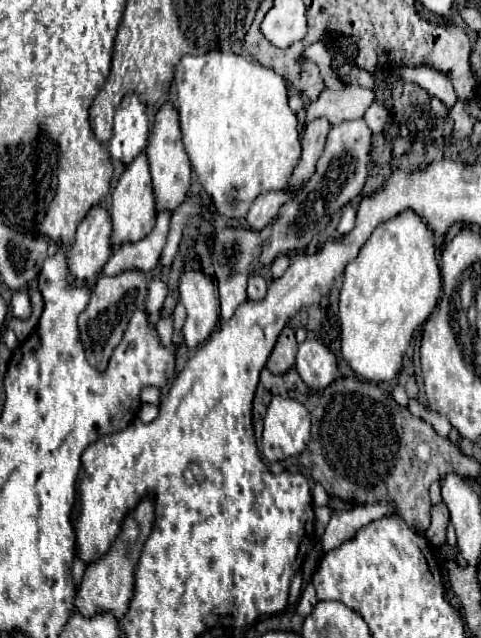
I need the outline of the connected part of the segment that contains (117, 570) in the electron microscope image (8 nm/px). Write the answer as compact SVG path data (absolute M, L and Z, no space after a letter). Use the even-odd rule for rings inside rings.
M147 495L125 517L123 527L121 527L121 535L111 545L109 553L105 553L105 557L101 557L101 559L97 559L97 561L93 561L93 563L87 565L85 575L83 575L83 583L81 583L81 587L77 591L77 597L75 597L75 605L77 605L77 611L81 615L91 617L95 613L109 611L117 619L121 619L127 613L129 603L133 599L135 567L137 567L137 561L139 561L139 555L141 555L141 549L143 549L143 545L145 545L145 541L147 541L147 537L151 533L153 519L155 519L155 505L153 505L153 497ZM133 515L139 515L139 523L135 521Z

